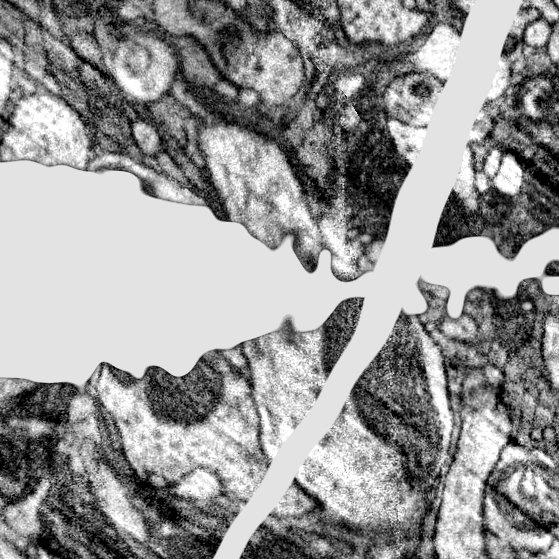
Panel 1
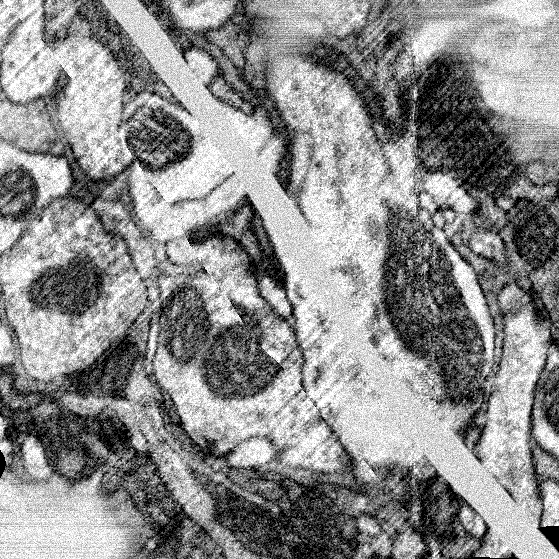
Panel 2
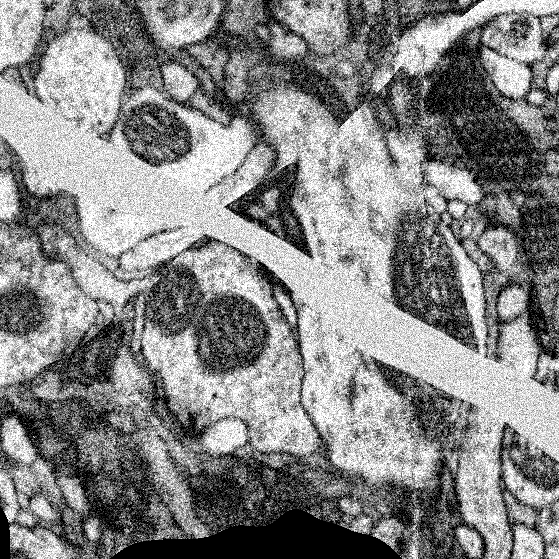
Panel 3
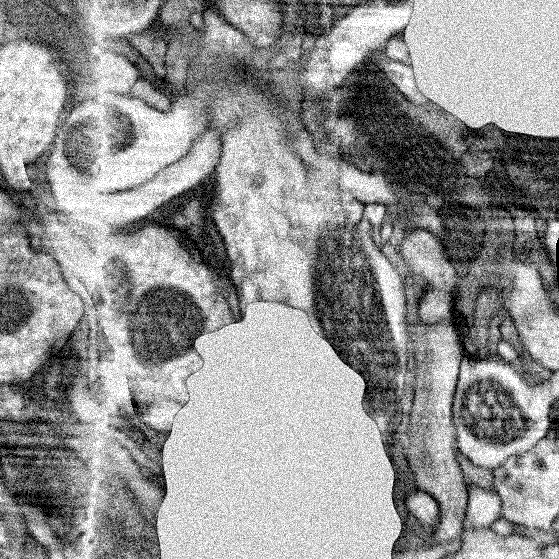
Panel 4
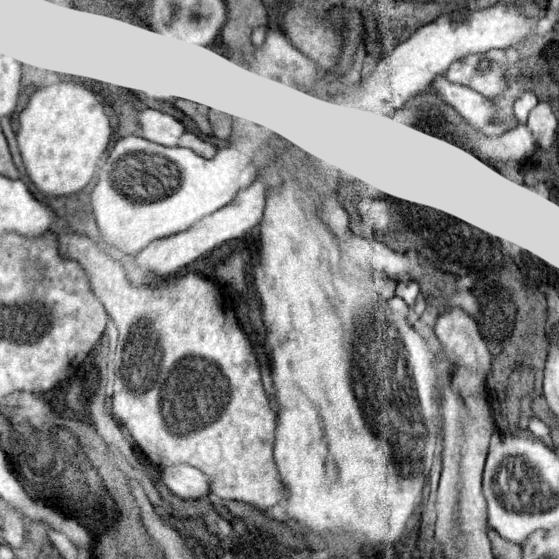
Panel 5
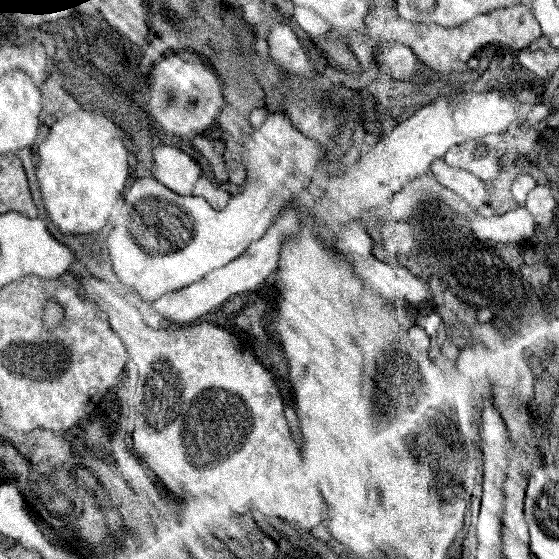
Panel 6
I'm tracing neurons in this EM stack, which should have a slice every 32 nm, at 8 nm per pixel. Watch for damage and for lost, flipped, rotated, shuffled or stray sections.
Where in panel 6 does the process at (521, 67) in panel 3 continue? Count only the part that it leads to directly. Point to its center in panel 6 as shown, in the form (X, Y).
(462, 182)

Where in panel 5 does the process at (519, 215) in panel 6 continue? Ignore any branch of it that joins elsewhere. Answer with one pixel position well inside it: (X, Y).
(519, 144)

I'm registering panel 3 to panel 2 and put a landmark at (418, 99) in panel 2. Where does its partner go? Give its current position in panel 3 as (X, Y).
(428, 88)

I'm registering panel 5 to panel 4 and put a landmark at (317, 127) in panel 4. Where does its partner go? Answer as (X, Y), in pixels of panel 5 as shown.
(352, 207)

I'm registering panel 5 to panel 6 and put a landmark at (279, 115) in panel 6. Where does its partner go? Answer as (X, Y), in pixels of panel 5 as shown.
(280, 34)

